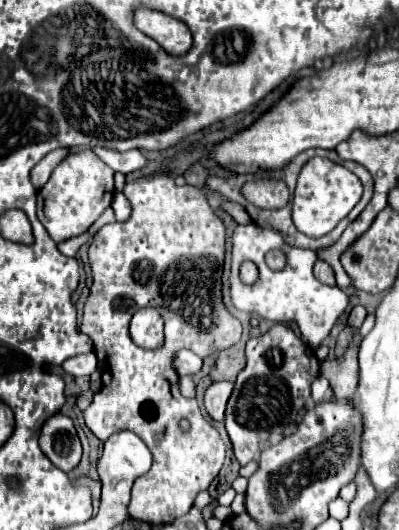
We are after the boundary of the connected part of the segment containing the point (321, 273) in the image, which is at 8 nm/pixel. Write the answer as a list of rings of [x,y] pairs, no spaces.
[[[316,261],[316,265],[314,265],[314,277],[320,281],[320,283],[324,283],[324,285],[334,285],[336,281],[334,281],[334,271],[332,271],[332,267],[328,267],[328,263],[324,263],[324,261]]]

